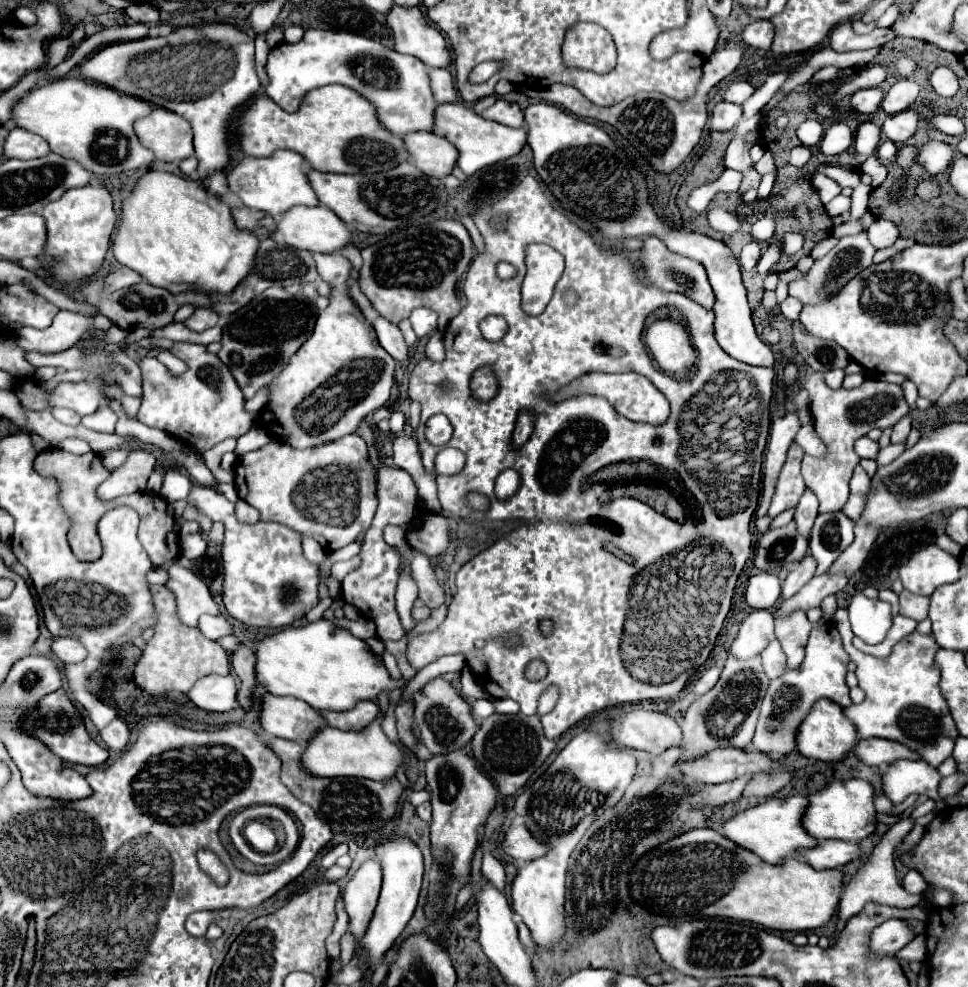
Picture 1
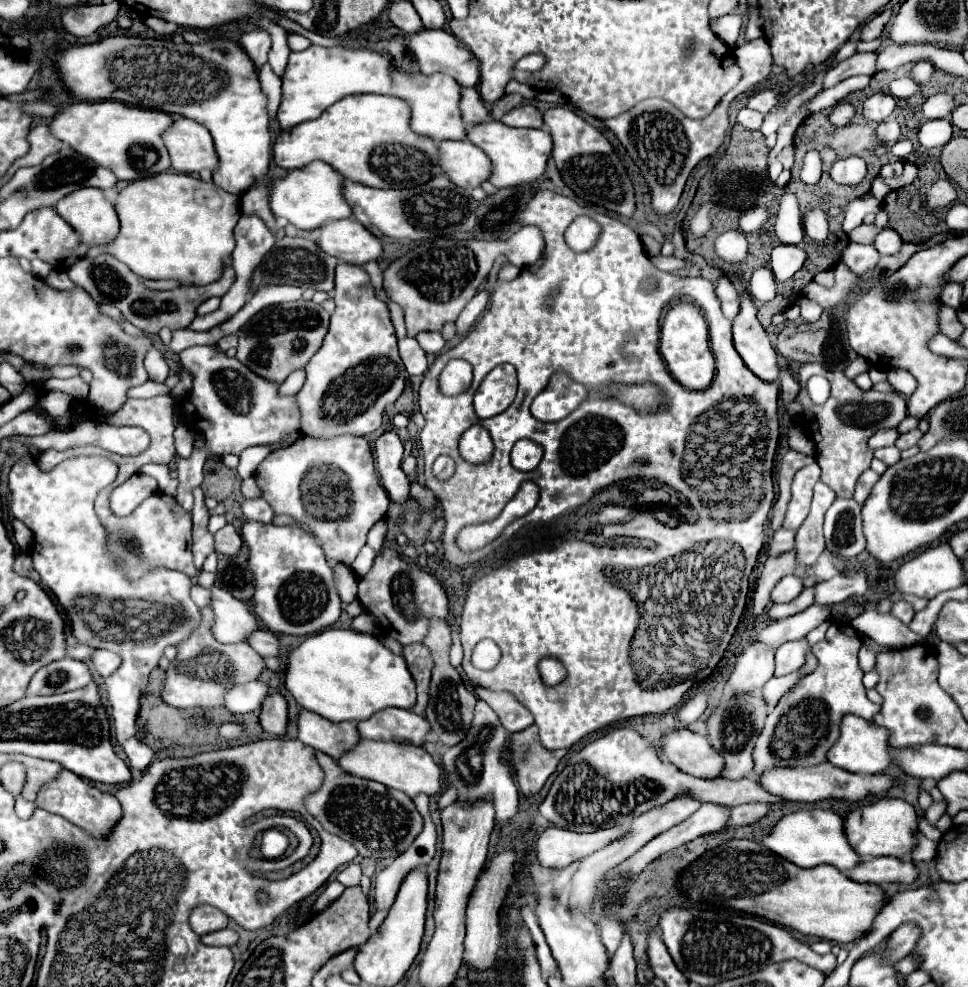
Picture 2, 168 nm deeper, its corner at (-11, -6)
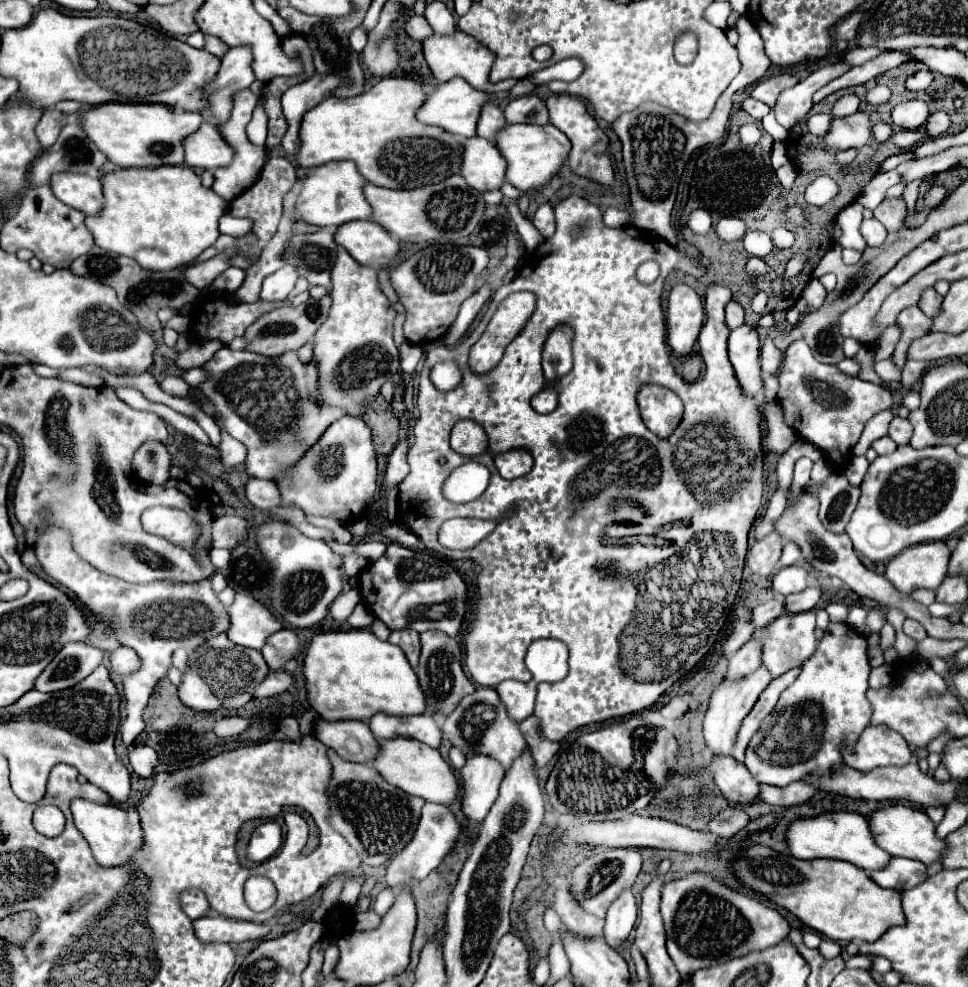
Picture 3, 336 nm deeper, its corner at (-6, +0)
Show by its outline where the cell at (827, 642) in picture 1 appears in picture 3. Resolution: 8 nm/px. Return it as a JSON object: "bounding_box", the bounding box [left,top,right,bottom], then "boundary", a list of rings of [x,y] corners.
{"bounding_box":[745,622,871,786],"boundary":[[[831,622],[815,654],[803,664],[799,678],[783,690],[775,710],[751,738],[745,766],[753,778],[769,786],[789,786],[811,774],[839,768],[843,764],[843,748],[857,742],[871,718],[871,704],[865,696],[869,672],[865,636],[849,624]]]}

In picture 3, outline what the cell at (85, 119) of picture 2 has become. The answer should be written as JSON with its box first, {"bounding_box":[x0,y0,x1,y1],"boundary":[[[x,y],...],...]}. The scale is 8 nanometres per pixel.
{"bounding_box":[79,102,203,168],"boundary":[[[119,102],[89,108],[87,112],[79,114],[79,118],[83,118],[83,128],[85,128],[87,136],[119,168],[137,168],[137,166],[157,168],[157,166],[165,166],[165,164],[183,166],[183,162],[185,162],[183,138],[187,138],[195,130],[199,130],[199,126],[203,122],[203,118],[195,112],[173,112],[171,108],[167,108],[163,104],[119,104]]]}

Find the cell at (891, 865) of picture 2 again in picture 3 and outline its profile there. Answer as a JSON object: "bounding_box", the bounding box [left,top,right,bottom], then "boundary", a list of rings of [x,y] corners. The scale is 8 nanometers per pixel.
{"bounding_box":[871,858,927,890],"boundary":[[[891,858],[887,868],[873,872],[871,878],[883,888],[909,890],[911,886],[927,880],[927,866],[909,858]]]}

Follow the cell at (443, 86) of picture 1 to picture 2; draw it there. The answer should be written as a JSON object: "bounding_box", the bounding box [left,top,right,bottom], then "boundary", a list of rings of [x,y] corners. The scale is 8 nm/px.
{"bounding_box":[460,88,490,126],"boundary":[[[462,88],[460,112],[468,126],[490,120],[490,112],[486,110],[486,104],[480,100],[480,94],[476,88]]]}

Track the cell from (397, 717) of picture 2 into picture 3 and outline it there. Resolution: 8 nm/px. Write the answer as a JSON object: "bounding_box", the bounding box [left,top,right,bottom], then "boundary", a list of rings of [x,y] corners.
{"bounding_box":[369,714,443,748],"boundary":[[[375,714],[369,720],[371,732],[377,740],[387,738],[413,738],[431,748],[439,748],[443,734],[435,724],[433,716],[419,714],[419,716],[389,716],[389,714]]]}

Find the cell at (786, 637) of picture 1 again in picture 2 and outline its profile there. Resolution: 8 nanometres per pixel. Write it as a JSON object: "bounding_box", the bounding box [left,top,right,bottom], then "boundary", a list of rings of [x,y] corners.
{"bounding_box":[764,652,816,704],"boundary":[[[808,652],[808,656],[806,656],[806,664],[800,668],[800,670],[796,670],[796,672],[792,672],[792,674],[788,674],[788,676],[780,676],[780,678],[772,678],[772,680],[768,680],[768,684],[764,684],[764,698],[766,698],[766,702],[768,704],[776,704],[798,680],[802,680],[806,674],[810,674],[810,672],[814,672],[814,668],[816,668],[816,658],[812,656],[812,652]]]}

